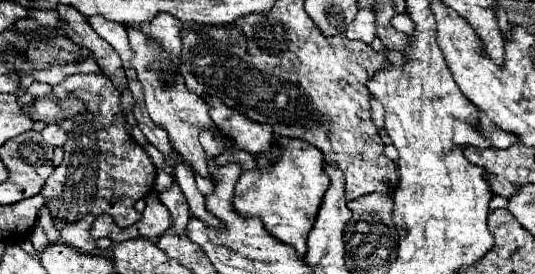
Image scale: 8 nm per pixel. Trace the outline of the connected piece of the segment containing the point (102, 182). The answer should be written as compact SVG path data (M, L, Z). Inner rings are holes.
M74 74L56 88L64 88L64 98L72 94L84 100L84 114L60 122L68 134L68 142L64 144L66 154L62 164L48 176L42 196L50 208L62 240L80 252L92 252L96 242L90 236L90 228L98 216L110 214L120 228L128 228L142 218L134 210L134 204L154 190L156 166L152 164L146 150L138 146L138 142L124 128L126 120L120 110L120 92L106 76ZM124 162L132 162L132 180Z

